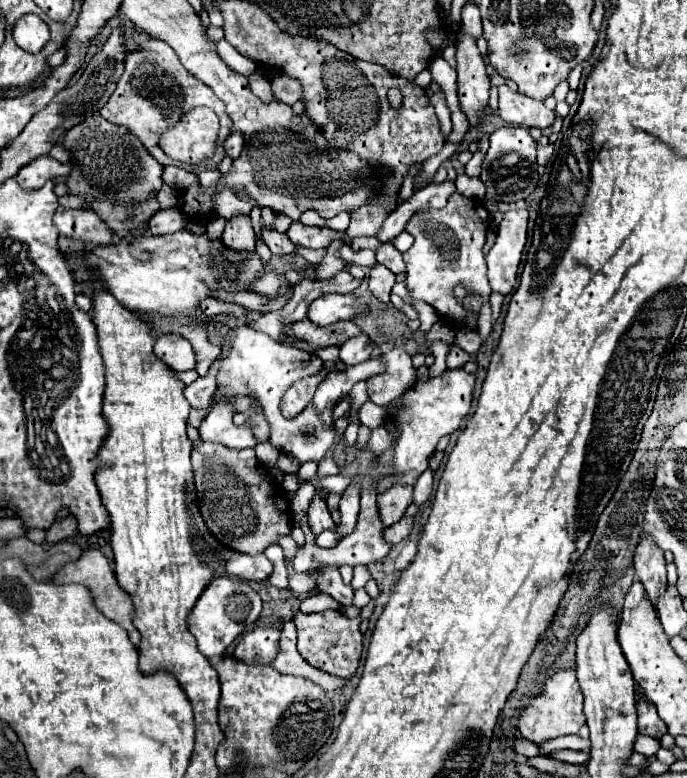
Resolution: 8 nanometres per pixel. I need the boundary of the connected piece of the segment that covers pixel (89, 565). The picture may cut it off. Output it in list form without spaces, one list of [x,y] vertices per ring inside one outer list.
[[[87,549],[75,563],[65,565],[51,581],[53,581],[53,583],[81,583],[81,585],[89,587],[89,591],[91,591],[91,595],[93,595],[95,605],[99,607],[99,611],[101,611],[103,615],[107,615],[109,619],[113,619],[115,623],[119,623],[121,627],[125,627],[127,633],[129,633],[129,639],[131,639],[131,643],[133,643],[135,647],[141,643],[141,635],[139,635],[139,631],[137,631],[135,625],[133,625],[135,605],[133,605],[129,593],[125,593],[125,591],[119,587],[119,583],[117,583],[117,579],[115,579],[115,573],[111,571],[109,561],[107,561],[107,557],[105,557],[101,551],[97,551],[97,549]]]

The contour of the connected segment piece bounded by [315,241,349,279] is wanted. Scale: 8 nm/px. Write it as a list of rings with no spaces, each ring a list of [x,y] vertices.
[[[331,241],[325,247],[325,255],[315,267],[315,279],[329,279],[329,277],[337,275],[337,271],[341,271],[343,267],[349,267],[349,263],[339,257],[339,247],[341,245],[337,241]]]

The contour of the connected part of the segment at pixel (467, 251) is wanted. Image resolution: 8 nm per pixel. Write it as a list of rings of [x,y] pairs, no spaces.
[[[453,193],[443,209],[415,213],[405,227],[405,231],[415,237],[415,243],[403,253],[409,293],[415,299],[429,303],[445,321],[451,321],[453,325],[465,325],[469,329],[477,329],[479,313],[469,311],[463,303],[459,303],[455,297],[455,287],[463,285],[471,295],[479,295],[485,303],[491,295],[483,255],[487,221],[489,213],[481,201]]]

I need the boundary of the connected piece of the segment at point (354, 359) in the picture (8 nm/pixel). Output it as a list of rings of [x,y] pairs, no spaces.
[[[361,333],[349,341],[345,341],[341,345],[341,351],[339,351],[339,359],[351,367],[351,365],[357,365],[357,363],[363,363],[365,359],[371,357],[371,339]]]

